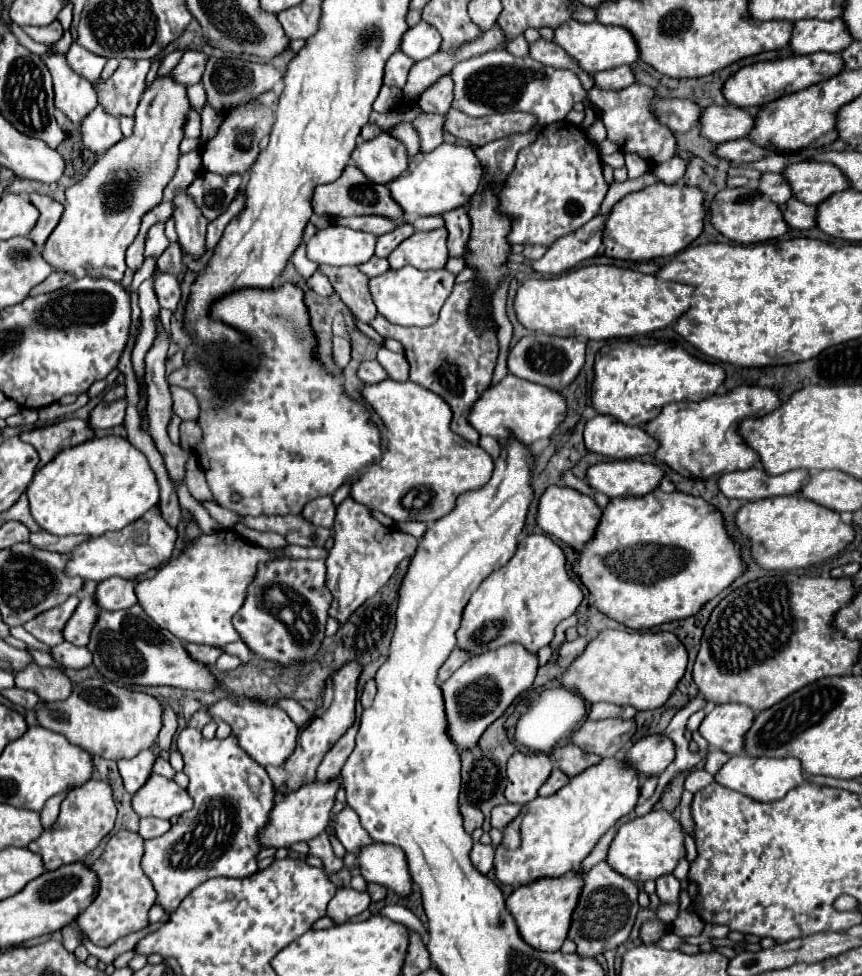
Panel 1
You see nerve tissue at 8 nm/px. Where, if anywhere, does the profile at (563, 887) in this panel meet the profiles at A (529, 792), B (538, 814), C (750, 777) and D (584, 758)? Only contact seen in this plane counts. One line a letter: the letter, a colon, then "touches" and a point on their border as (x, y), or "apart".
A: apart
B: touches (547, 877)
C: apart
D: apart

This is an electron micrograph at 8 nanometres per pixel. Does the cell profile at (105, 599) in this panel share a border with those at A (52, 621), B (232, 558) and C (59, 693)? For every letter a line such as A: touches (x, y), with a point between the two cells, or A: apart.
A: apart
B: touches (135, 592)
C: apart

